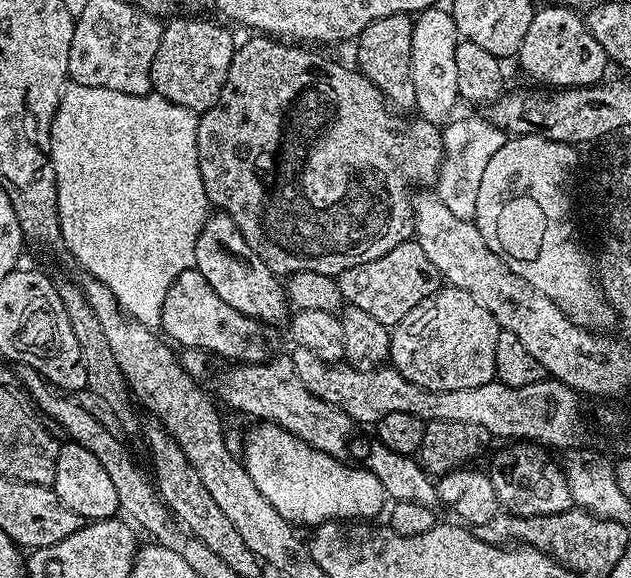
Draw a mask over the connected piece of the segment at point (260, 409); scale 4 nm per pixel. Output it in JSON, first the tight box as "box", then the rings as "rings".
{"box":[222,357,356,456],"rings":[[[271,357],[269,362],[234,364],[226,374],[226,387],[222,394],[228,405],[236,410],[251,414],[254,420],[275,422],[280,428],[292,432],[312,448],[335,456],[342,456],[350,442],[350,433],[356,429],[353,418],[349,418],[340,408],[312,396],[300,376],[296,376],[293,357]]]}

